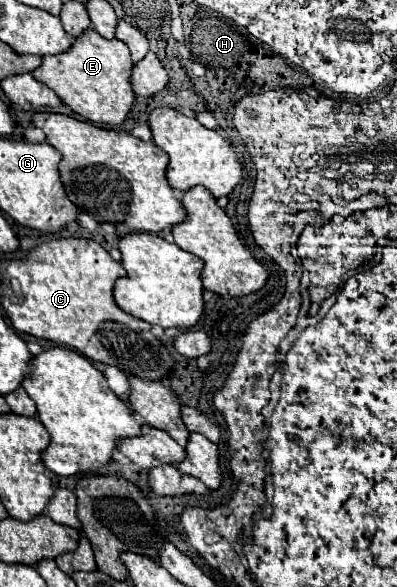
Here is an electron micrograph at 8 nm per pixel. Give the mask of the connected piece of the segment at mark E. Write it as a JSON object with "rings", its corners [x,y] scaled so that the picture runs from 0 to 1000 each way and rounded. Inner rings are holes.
{"rings":[[[224,49],[199,60],[199,66],[184,66],[179,83],[169,83],[159,94],[113,94],[103,101],[108,107],[78,128],[108,145],[128,148],[189,193],[224,206],[270,210],[280,216],[295,216],[315,206],[340,162],[325,145],[335,104],[310,70],[259,66],[244,53]]]}

